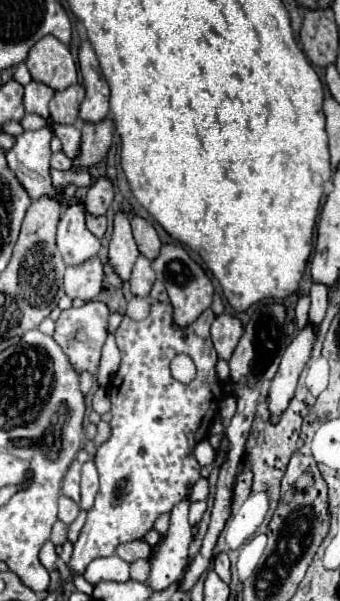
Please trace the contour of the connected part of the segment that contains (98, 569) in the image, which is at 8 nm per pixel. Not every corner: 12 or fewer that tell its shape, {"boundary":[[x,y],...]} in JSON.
{"boundary":[[117,555],[89,563],[85,581],[129,581],[129,563]]}

